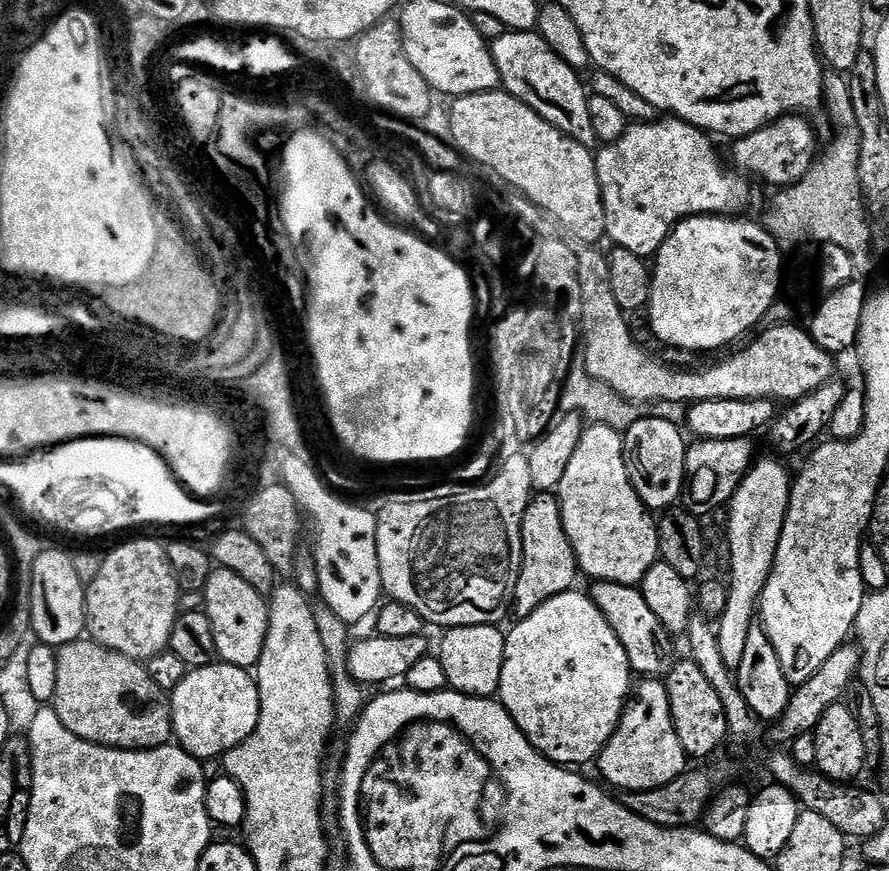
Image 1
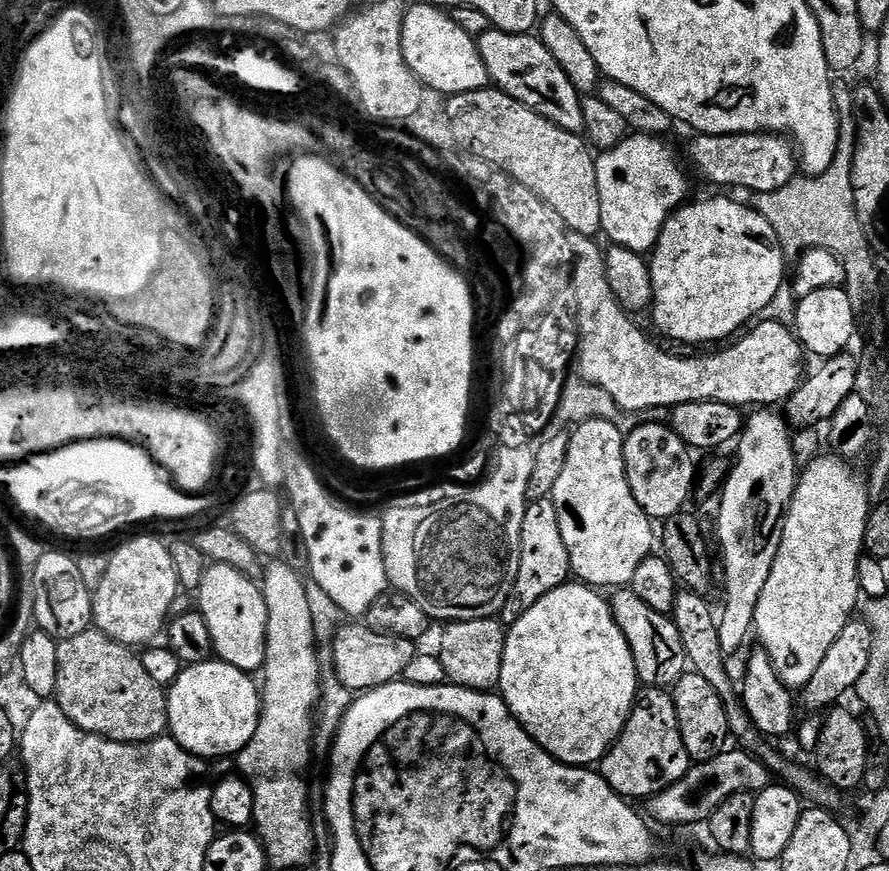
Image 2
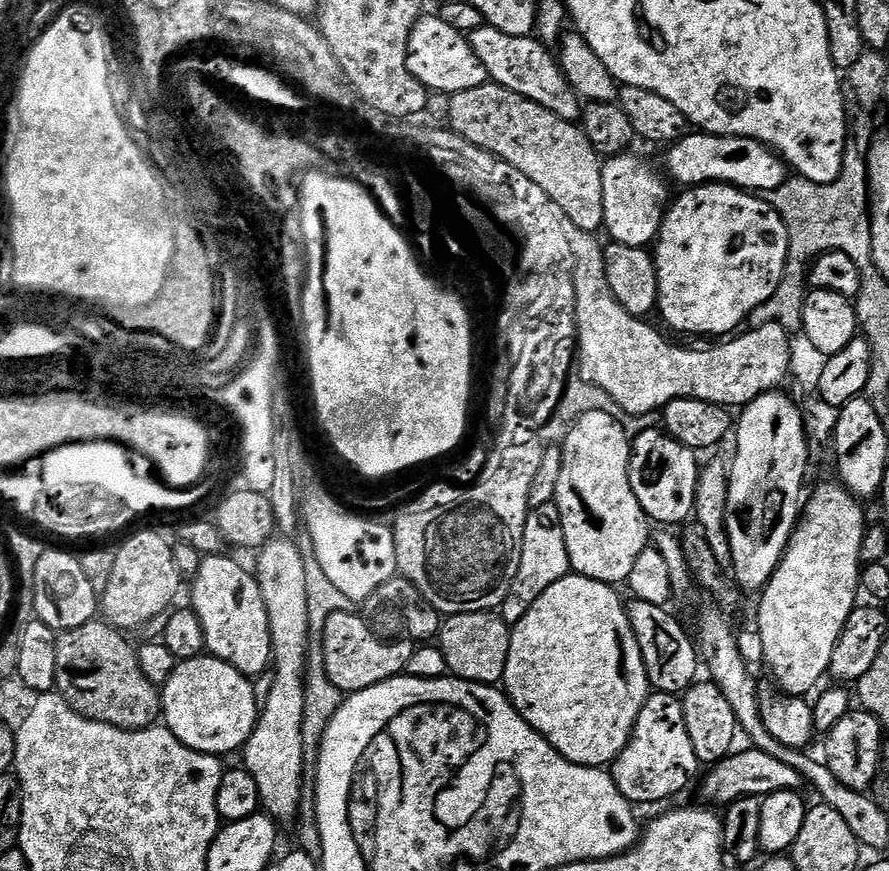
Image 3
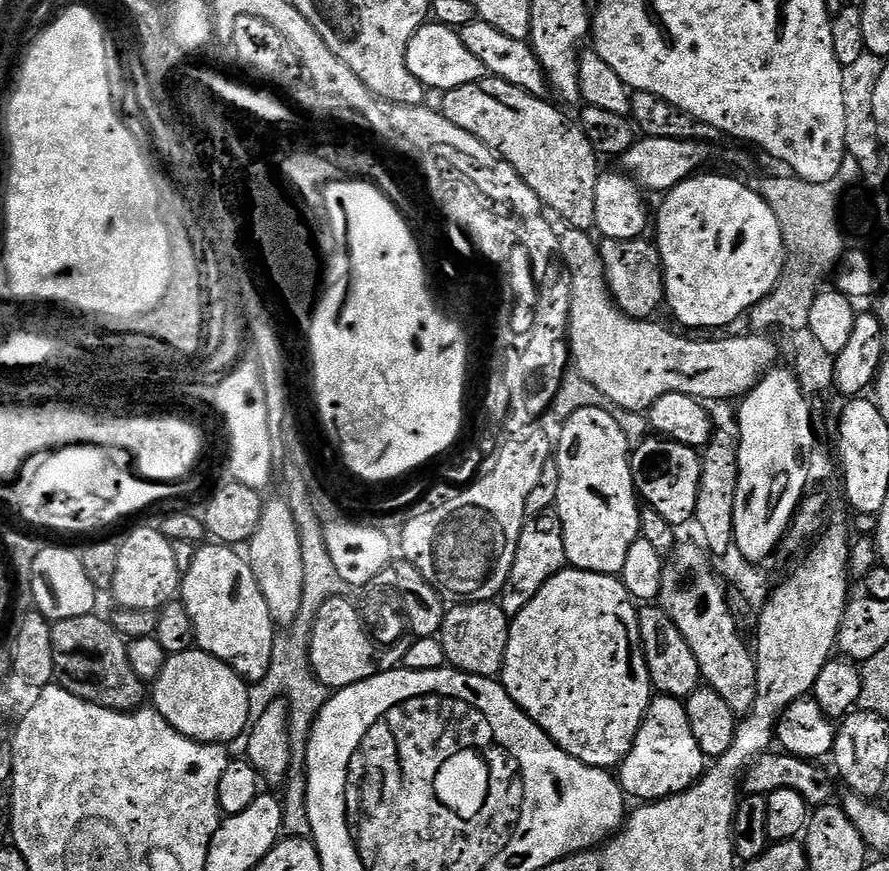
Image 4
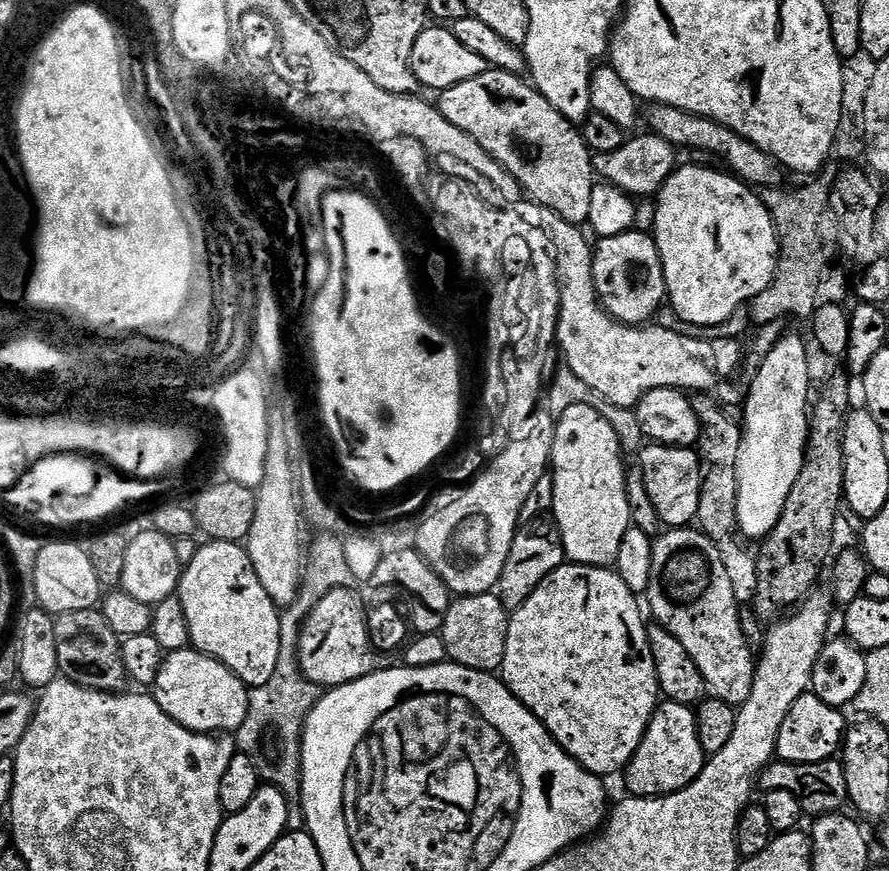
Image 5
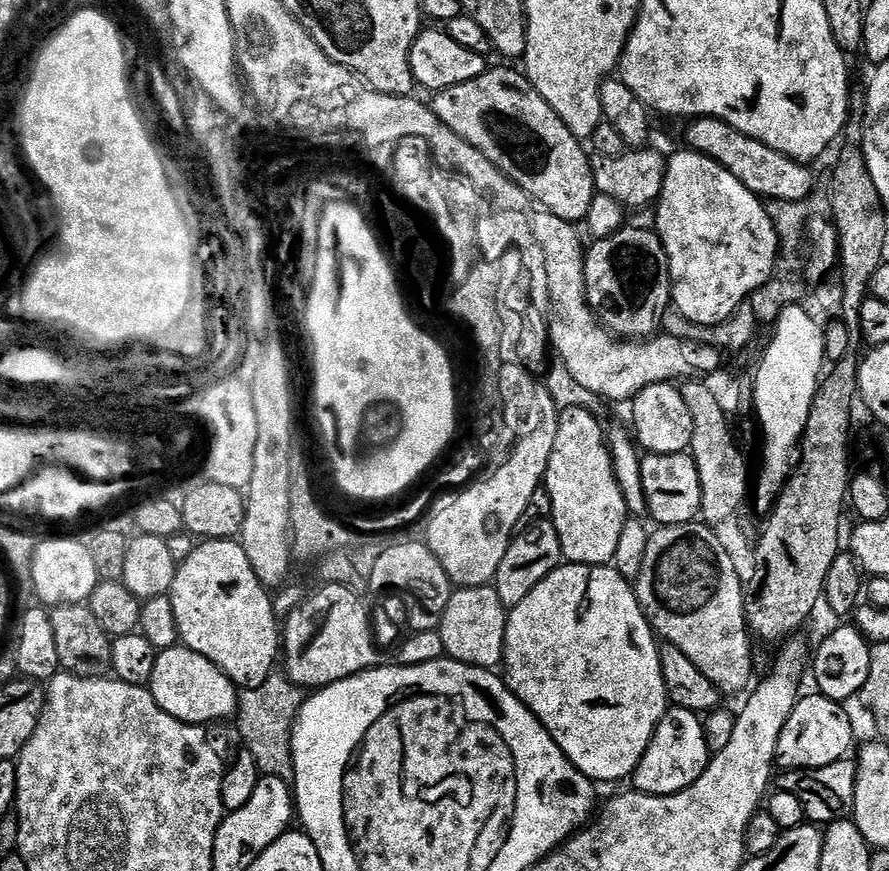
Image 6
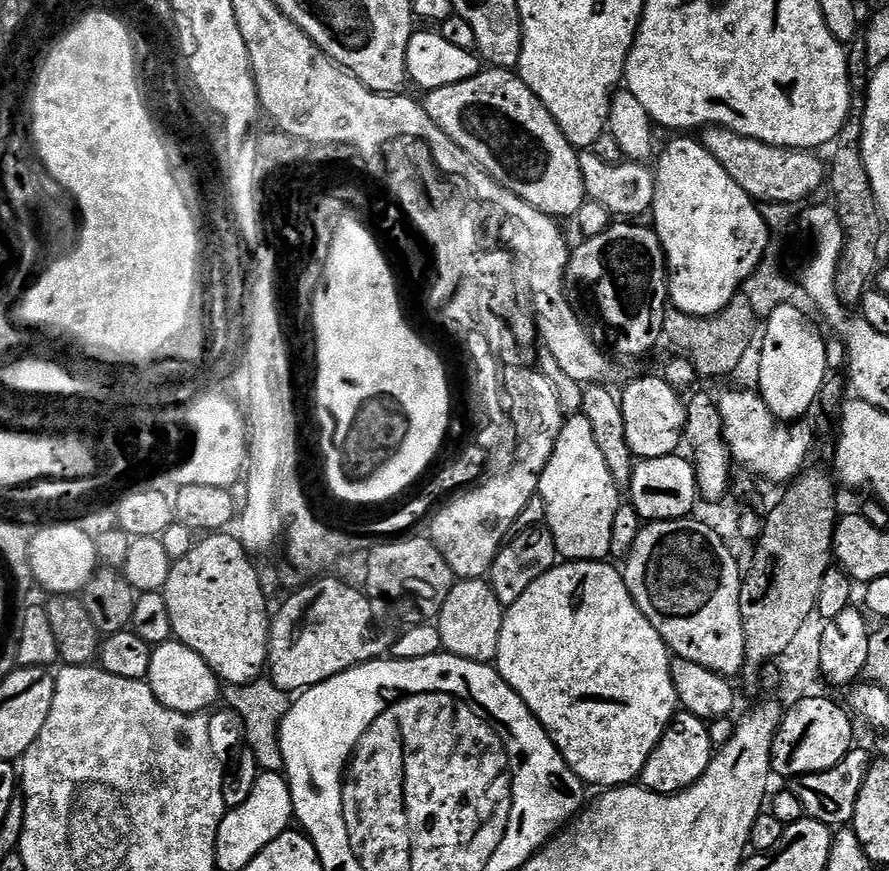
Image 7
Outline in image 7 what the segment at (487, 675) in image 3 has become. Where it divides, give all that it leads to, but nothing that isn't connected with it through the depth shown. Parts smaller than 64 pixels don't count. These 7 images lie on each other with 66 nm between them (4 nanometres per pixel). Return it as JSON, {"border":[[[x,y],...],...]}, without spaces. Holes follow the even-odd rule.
{"border":[[[487,579],[455,581],[436,619],[443,649],[452,656],[477,661],[480,664],[493,663],[498,652],[498,638],[504,613],[504,606],[498,602],[497,595]]]}

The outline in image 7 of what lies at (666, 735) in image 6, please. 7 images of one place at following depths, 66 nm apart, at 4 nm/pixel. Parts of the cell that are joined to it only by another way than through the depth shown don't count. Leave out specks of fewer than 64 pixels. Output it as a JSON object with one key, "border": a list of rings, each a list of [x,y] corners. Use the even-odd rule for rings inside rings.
{"border":[[[680,710],[673,720],[668,723],[668,728],[662,734],[658,746],[650,754],[646,766],[642,770],[639,783],[663,796],[672,796],[675,792],[682,792],[688,788],[708,769],[712,760],[714,749],[710,742],[708,724],[694,714]]]}

